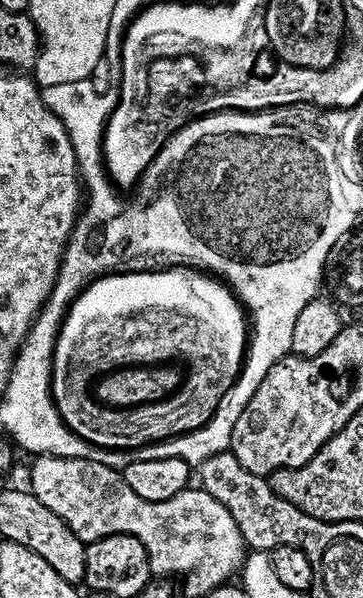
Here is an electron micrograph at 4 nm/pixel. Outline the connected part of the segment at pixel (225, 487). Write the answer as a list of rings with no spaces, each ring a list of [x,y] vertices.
[[[228,449],[197,464],[196,479],[197,482],[198,479],[202,482],[199,483],[201,490],[216,497],[216,501],[220,501],[220,505],[224,505],[228,513],[232,513],[232,521],[236,521],[247,548],[269,553],[280,545],[290,543],[293,547],[304,549],[304,553],[310,555],[315,565],[324,558],[321,552],[328,533],[324,533],[322,520],[304,513],[299,507],[280,497],[271,487],[269,478],[248,473],[248,469],[244,469],[244,465],[240,465],[240,461],[236,461],[236,457]]]

